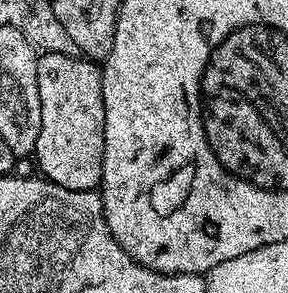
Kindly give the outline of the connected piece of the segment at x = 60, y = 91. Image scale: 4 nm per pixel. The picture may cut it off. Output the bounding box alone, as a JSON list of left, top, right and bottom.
[33,52,105,190]

